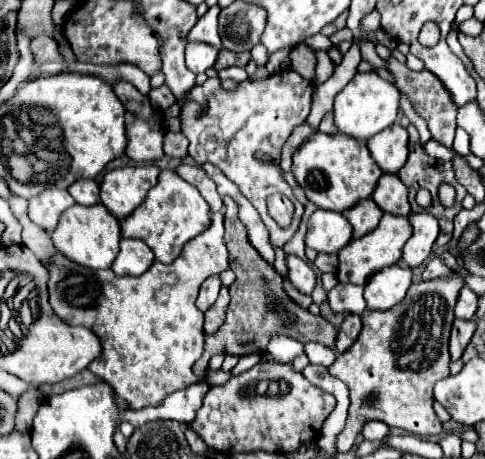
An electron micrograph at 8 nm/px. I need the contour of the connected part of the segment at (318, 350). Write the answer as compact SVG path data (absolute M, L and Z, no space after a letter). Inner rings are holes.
M305 343L305 355L311 363L329 367L337 359L337 351L333 347L325 347L321 343Z

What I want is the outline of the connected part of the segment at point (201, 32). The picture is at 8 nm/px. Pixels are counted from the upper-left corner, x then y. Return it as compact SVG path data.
M215 5L203 17L199 17L195 27L189 31L187 39L189 41L209 43L209 45L221 49L221 39L219 39L219 29L217 29L217 15L219 15L219 11L221 11L221 7Z

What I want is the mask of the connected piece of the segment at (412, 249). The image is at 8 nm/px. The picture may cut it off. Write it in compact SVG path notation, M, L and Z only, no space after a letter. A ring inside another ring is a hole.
M427 211L411 213L409 221L413 225L413 235L405 243L401 261L405 265L409 265L409 267L419 267L419 265L423 265L427 261L427 257L431 253L431 247L433 247L437 235L439 235L439 223Z

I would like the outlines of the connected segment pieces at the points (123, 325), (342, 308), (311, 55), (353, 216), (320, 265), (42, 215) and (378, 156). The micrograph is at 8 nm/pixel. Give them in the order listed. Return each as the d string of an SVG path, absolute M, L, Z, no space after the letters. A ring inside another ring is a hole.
M219 211L213 213L211 225L201 235L191 239L171 265L155 261L151 269L139 277L117 277L111 269L95 271L73 263L57 251L55 257L47 263L49 303L65 323L83 325L87 329L93 327L93 333L97 333L101 339L103 353L97 361L93 361L93 365L89 365L89 369L107 381L119 397L127 399L133 409L143 409L149 405L159 405L169 393L177 389L187 389L195 383L201 383L201 377L191 371L193 363L201 357L201 341L205 337L203 313L195 307L195 299L201 283L209 275L227 271L229 265L231 259L223 241L223 213Z
M337 283L329 291L329 305L337 313L357 313L361 315L365 311L365 299L363 299L363 287L353 283Z
M297 45L293 51L291 51L291 69L297 71L301 77L305 79L313 79L315 75L315 63L317 63L317 57L315 57L315 51L309 49L307 45Z
M361 199L361 201L357 201L357 205L353 205L351 209L347 209L343 215L353 225L353 235L355 237L363 237L373 227L379 225L383 211L375 205L373 199Z
M319 253L317 259L315 259L315 267L321 273L335 273L337 271L337 265L339 265L339 259L333 253Z
M45 189L39 195L29 199L29 217L43 227L47 233L53 233L57 227L57 221L65 209L75 205L75 199L69 195L69 191L63 189Z
M391 125L367 141L367 147L385 173L397 173L407 161L407 131L401 125Z

